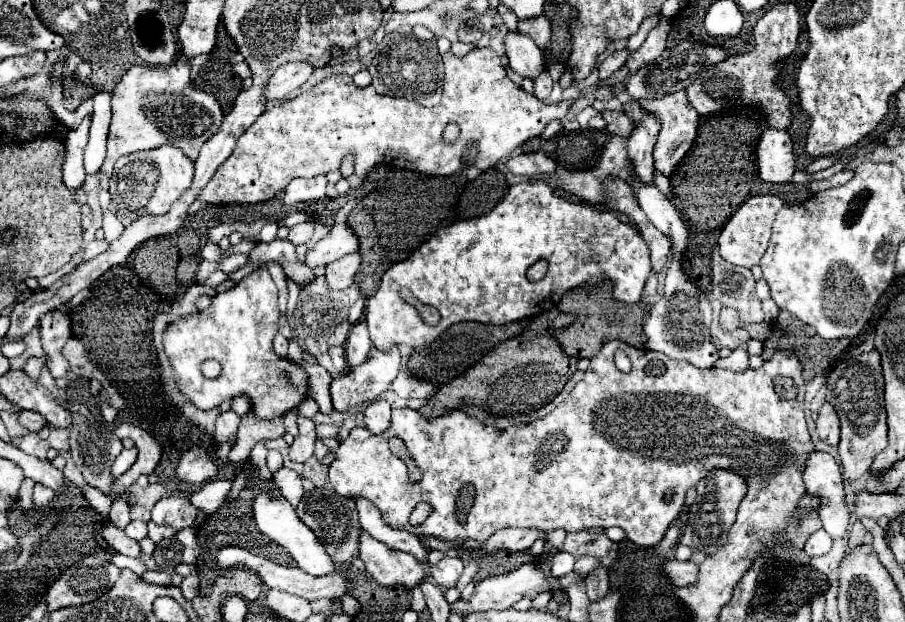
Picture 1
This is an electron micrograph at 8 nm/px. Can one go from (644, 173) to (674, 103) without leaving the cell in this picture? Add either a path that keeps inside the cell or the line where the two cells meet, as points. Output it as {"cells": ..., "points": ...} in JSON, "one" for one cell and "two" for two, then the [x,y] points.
{"cells":"two","points":[[638,101],[638,105],[641,105],[641,108],[646,113],[653,115],[660,125],[657,141],[654,143],[652,153],[654,169],[656,171]]}

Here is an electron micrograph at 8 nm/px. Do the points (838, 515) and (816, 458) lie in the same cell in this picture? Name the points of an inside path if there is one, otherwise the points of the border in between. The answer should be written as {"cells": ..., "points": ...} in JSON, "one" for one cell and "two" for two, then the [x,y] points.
{"cells":"one","points":[[828,487]]}

